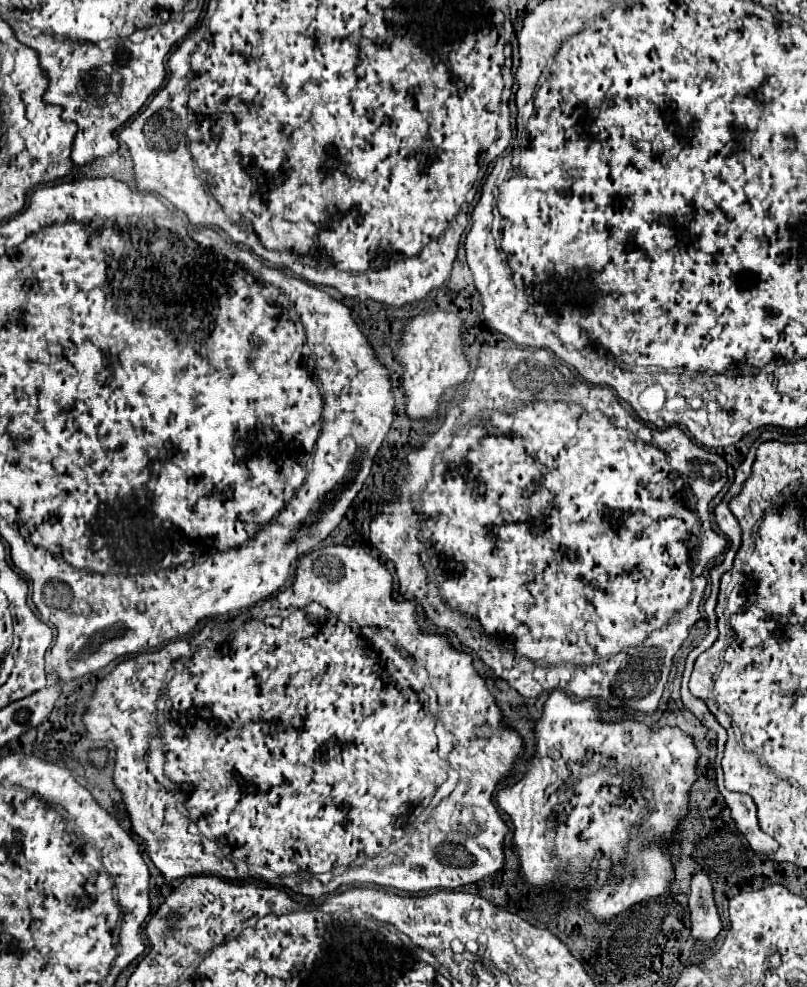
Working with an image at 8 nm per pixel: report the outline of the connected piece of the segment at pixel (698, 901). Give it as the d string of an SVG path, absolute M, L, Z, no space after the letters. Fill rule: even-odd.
M696 873L690 879L690 921L692 921L692 935L700 941L712 941L720 929L722 921L718 917L714 899L712 899L712 885L708 875Z

